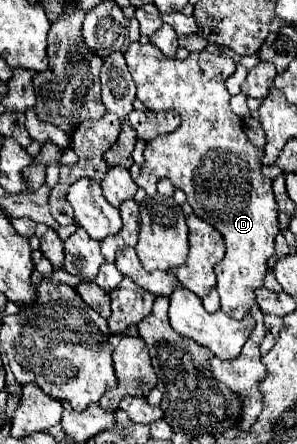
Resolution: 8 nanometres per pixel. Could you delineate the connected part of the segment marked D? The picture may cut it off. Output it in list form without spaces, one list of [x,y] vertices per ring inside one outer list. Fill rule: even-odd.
[[[131,42],[125,50],[125,62],[137,86],[137,98],[149,108],[173,108],[181,116],[181,126],[165,136],[157,136],[145,146],[145,164],[137,178],[137,186],[143,188],[149,196],[157,190],[159,178],[169,178],[175,188],[181,188],[187,194],[187,202],[193,208],[193,214],[213,224],[221,232],[227,244],[227,252],[223,260],[215,266],[217,276],[217,292],[221,296],[221,310],[235,320],[241,320],[249,314],[255,302],[255,288],[261,288],[265,276],[269,272],[267,262],[275,252],[275,236],[279,234],[277,224],[277,204],[271,190],[271,178],[261,174],[261,158],[263,152],[255,150],[249,142],[243,122],[229,108],[229,92],[225,88],[225,80],[235,72],[235,62],[229,56],[211,54],[207,50],[189,54],[185,60],[169,60],[161,56],[161,50],[153,48],[153,44]]]

